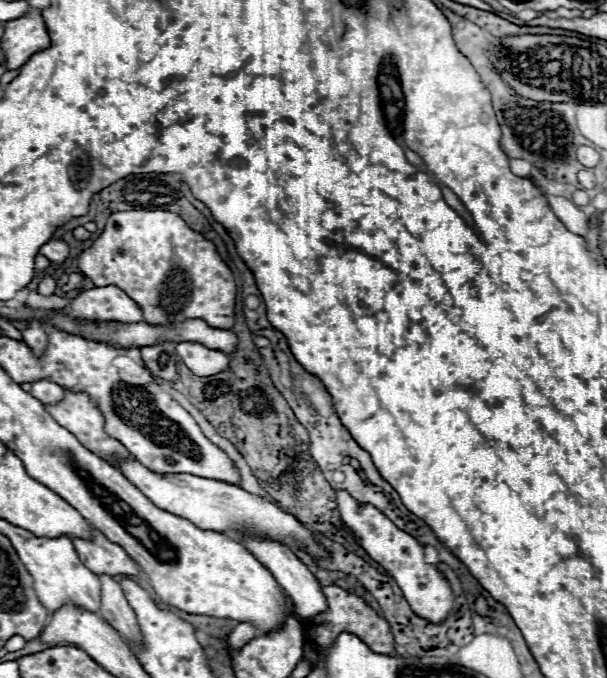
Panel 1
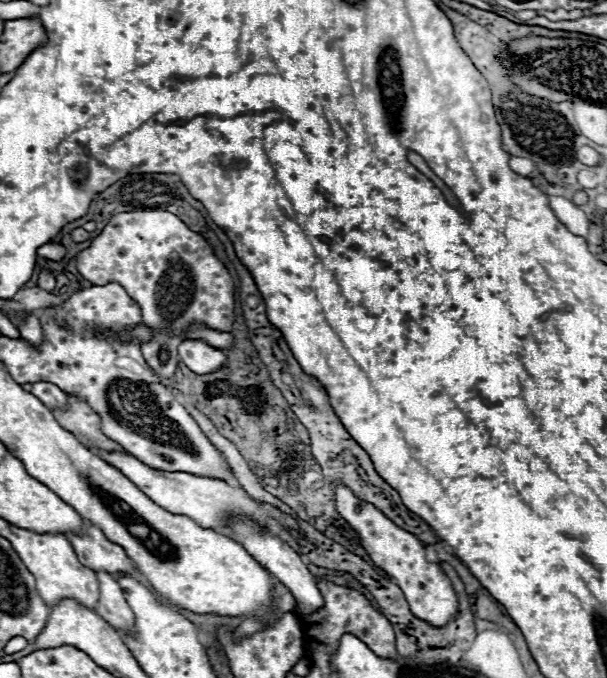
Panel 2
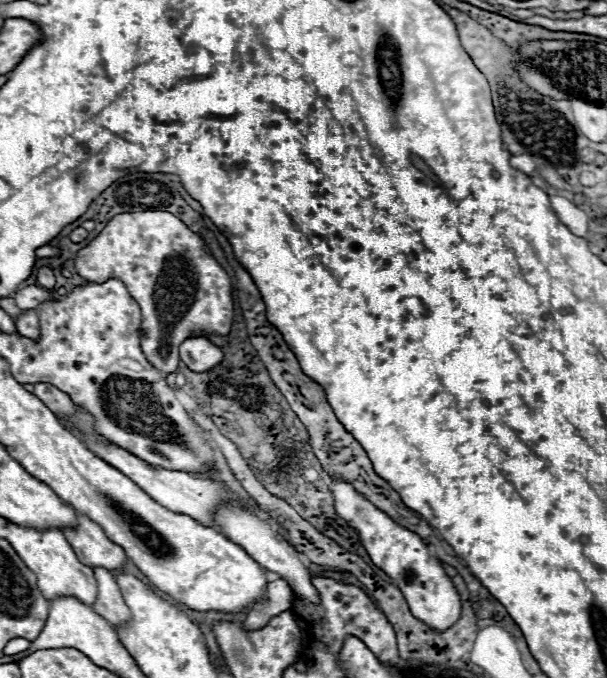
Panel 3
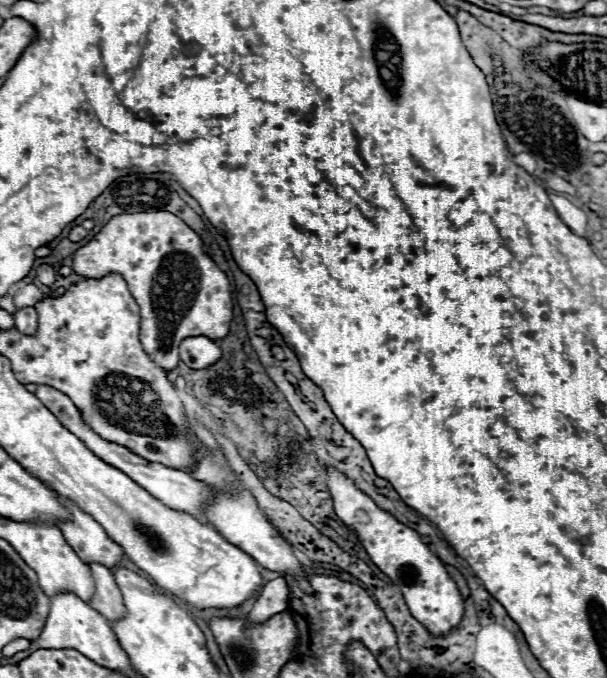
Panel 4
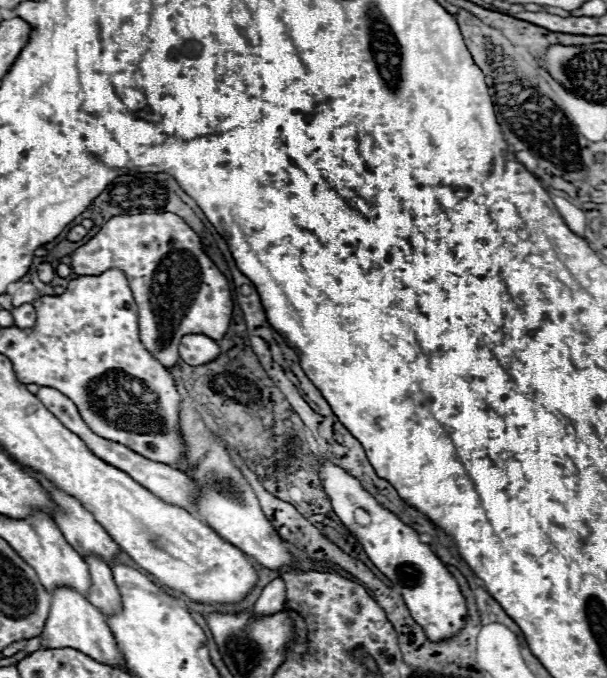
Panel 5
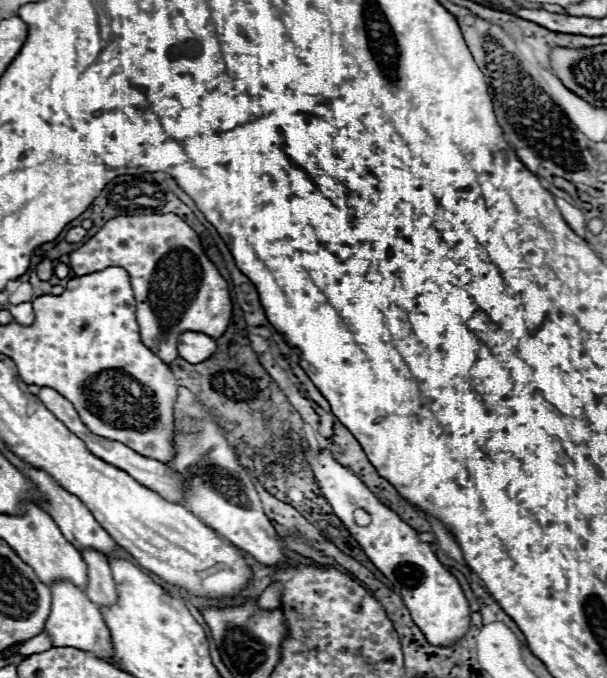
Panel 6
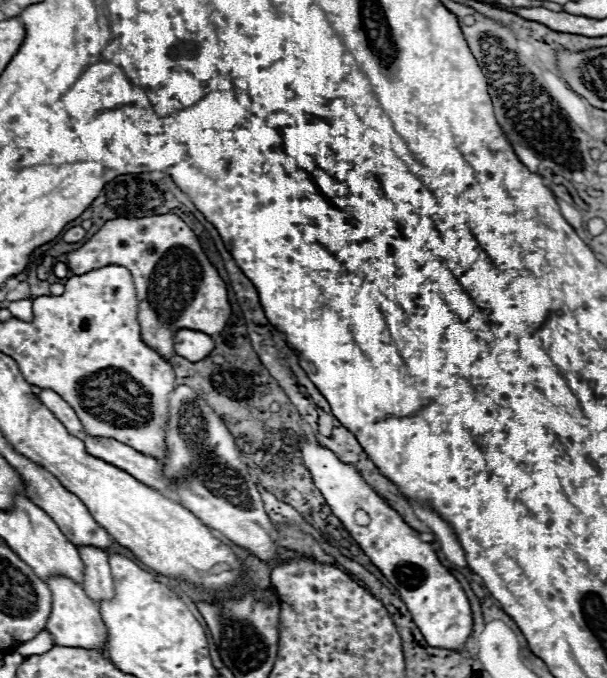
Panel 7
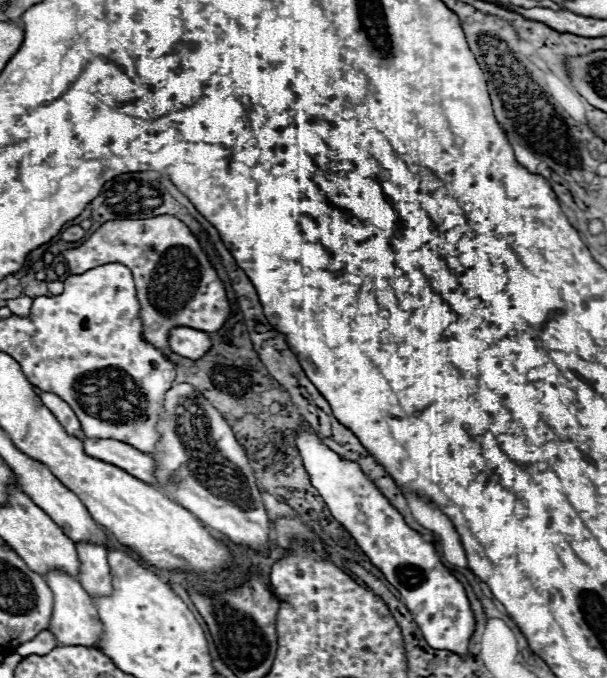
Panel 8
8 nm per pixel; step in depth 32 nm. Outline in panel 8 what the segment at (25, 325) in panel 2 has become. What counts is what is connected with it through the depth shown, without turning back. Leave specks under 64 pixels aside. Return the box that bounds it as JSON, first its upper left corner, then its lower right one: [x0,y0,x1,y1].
[6,296,32,316]

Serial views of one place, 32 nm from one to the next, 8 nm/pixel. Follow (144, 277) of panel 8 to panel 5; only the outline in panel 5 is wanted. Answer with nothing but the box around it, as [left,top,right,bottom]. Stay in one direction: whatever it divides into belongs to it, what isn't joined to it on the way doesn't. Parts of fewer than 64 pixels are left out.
[72,212,232,368]

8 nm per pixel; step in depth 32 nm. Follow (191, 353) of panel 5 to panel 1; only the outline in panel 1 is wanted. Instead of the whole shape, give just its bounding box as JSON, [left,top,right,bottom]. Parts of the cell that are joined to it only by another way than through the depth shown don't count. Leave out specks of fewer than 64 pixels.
[176,342,230,376]

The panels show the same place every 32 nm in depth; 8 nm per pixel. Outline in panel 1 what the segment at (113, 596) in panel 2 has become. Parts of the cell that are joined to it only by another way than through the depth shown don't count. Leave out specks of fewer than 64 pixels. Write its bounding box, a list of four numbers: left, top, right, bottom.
[100,574,142,644]

